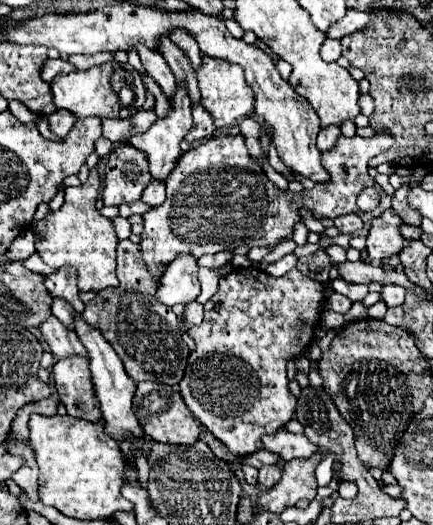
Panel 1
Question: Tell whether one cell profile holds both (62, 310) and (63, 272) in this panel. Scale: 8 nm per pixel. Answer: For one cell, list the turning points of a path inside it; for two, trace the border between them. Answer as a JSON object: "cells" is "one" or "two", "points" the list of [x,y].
{"cells":"two","points":[[51,296],[66,299],[66,301],[70,303],[70,305],[75,309],[75,311]]}

